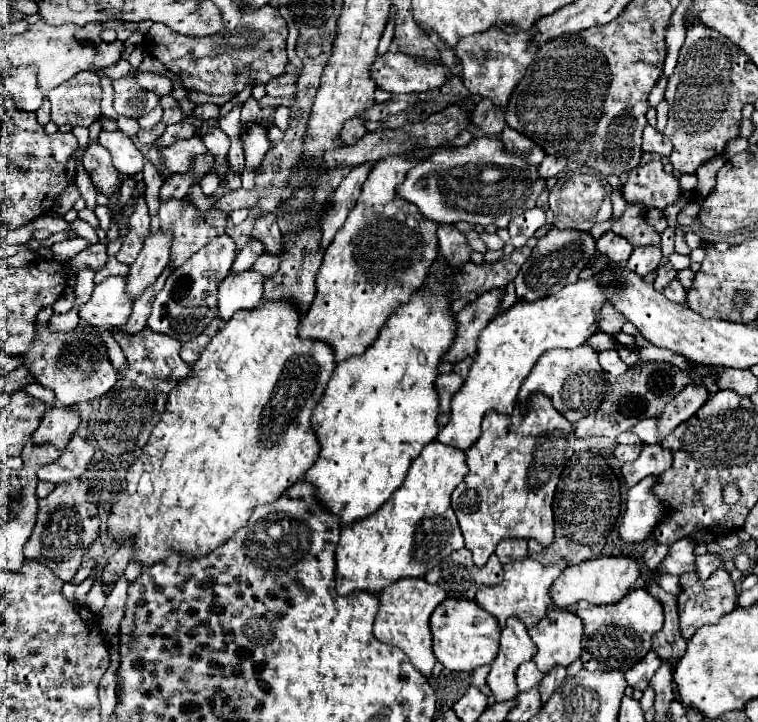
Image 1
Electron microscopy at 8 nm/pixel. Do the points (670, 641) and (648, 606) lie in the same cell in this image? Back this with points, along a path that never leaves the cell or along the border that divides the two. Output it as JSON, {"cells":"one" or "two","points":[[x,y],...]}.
{"cells":"two","points":[[647,590],[651,596],[657,597],[657,600],[662,602],[664,610],[664,624],[661,630],[653,634],[652,649]]}

